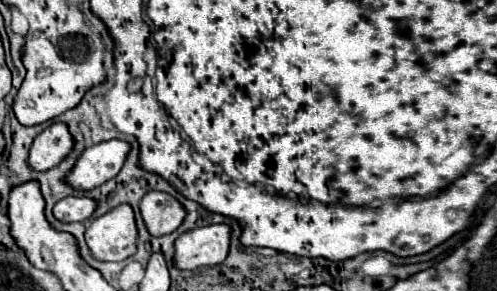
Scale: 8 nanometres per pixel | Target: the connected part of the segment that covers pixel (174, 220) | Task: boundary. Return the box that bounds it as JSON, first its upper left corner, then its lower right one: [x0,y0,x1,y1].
[140,191,186,237]

